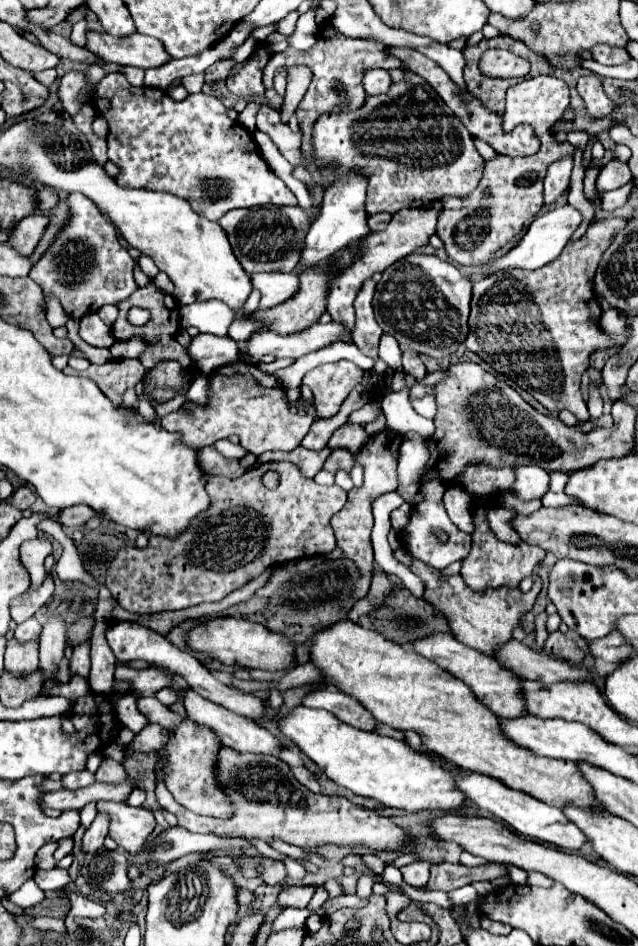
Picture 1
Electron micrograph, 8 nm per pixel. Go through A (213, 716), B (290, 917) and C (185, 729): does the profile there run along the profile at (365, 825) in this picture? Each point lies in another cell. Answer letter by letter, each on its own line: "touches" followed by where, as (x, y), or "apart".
A: touches (249, 751)
B: apart
C: touches (222, 790)

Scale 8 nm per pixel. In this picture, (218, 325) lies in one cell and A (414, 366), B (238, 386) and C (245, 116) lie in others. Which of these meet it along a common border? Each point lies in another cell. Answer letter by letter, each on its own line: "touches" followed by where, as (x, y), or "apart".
A: apart
B: apart
C: apart

